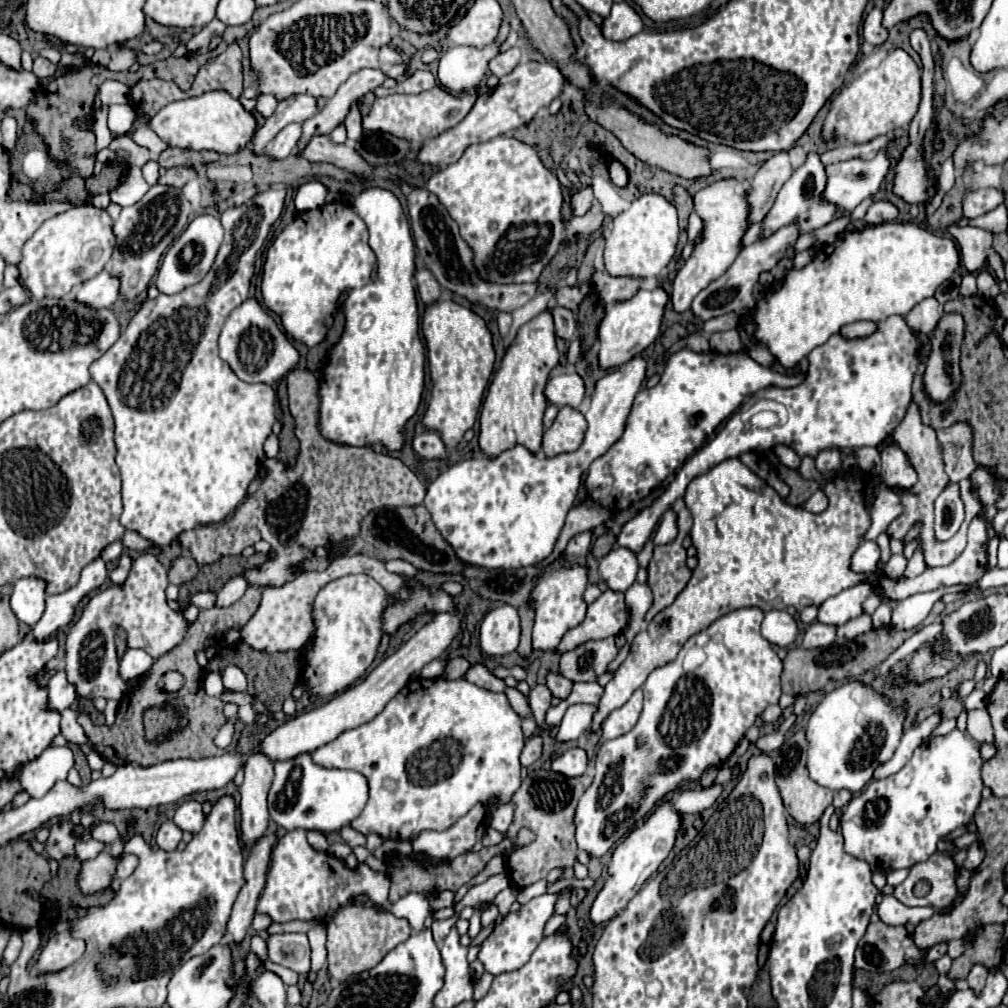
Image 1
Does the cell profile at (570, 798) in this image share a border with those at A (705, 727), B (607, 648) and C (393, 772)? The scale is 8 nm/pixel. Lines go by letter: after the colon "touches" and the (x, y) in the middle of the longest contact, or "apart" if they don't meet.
A: touches (575, 812)
B: apart
C: touches (515, 790)

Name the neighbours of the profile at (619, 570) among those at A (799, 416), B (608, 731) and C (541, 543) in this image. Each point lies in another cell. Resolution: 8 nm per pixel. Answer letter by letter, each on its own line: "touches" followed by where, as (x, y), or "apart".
A: touches (627, 548)
B: apart
C: apart

